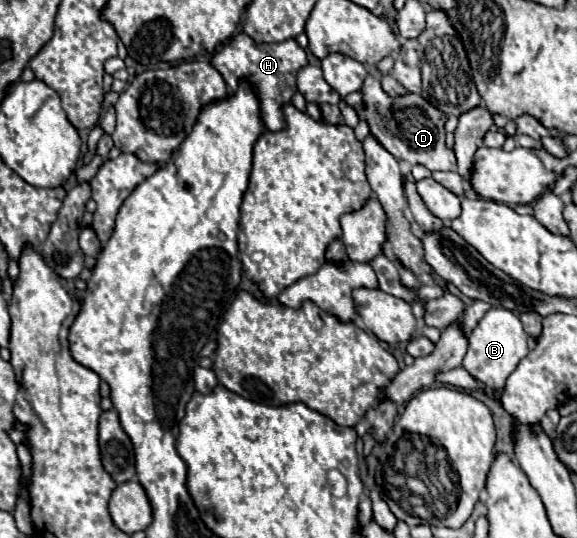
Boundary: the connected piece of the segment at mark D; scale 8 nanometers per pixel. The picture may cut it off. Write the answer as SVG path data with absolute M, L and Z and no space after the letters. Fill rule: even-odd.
M367 75L361 87L363 99L361 105L355 107L359 119L369 123L371 135L397 159L409 161L411 165L425 165L431 171L457 171L455 153L445 145L445 121L447 115L431 105L427 99L417 93L405 93L397 97L389 97L383 93L377 77ZM401 129L401 137L399 137Z

